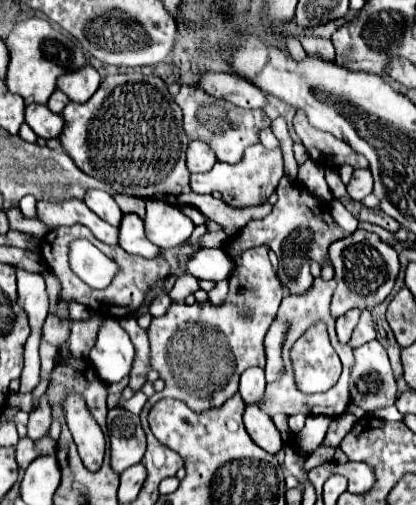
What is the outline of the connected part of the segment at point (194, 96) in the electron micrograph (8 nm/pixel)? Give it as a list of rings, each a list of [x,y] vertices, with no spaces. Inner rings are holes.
[[[183,85],[179,89],[179,93],[175,95],[175,103],[181,107],[183,111],[183,121],[185,121],[185,133],[189,139],[199,139],[205,141],[217,155],[219,161],[225,163],[237,163],[243,157],[243,151],[249,145],[259,143],[259,131],[269,127],[271,121],[265,115],[265,111],[261,109],[241,109],[231,105],[229,101],[223,99],[215,99],[211,95],[207,95],[205,91],[197,89],[195,85]],[[231,121],[237,121],[239,127],[231,129]]]

